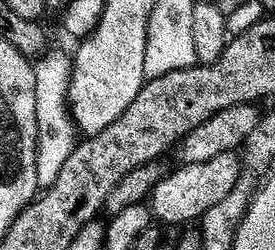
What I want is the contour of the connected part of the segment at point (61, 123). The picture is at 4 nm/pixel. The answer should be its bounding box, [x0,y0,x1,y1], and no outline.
[35,53,79,187]

